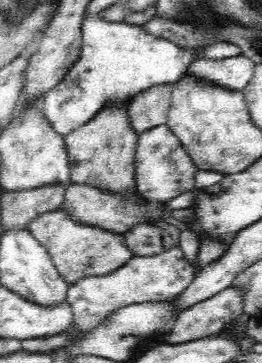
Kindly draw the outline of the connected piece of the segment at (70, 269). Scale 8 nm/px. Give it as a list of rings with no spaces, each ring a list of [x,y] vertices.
[[[62,208],[38,215],[38,219],[30,222],[27,228],[48,251],[56,269],[69,284],[85,277],[105,276],[126,265],[134,257],[132,249],[127,247],[124,234],[110,233],[102,228],[82,224]]]

